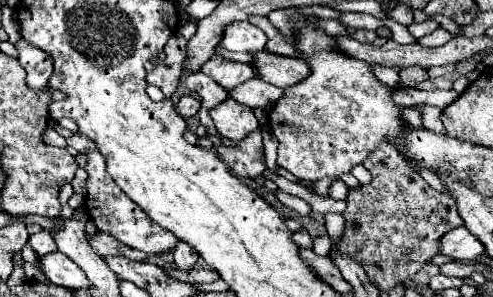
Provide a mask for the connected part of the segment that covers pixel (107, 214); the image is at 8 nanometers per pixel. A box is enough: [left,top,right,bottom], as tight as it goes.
[86,150,178,256]

